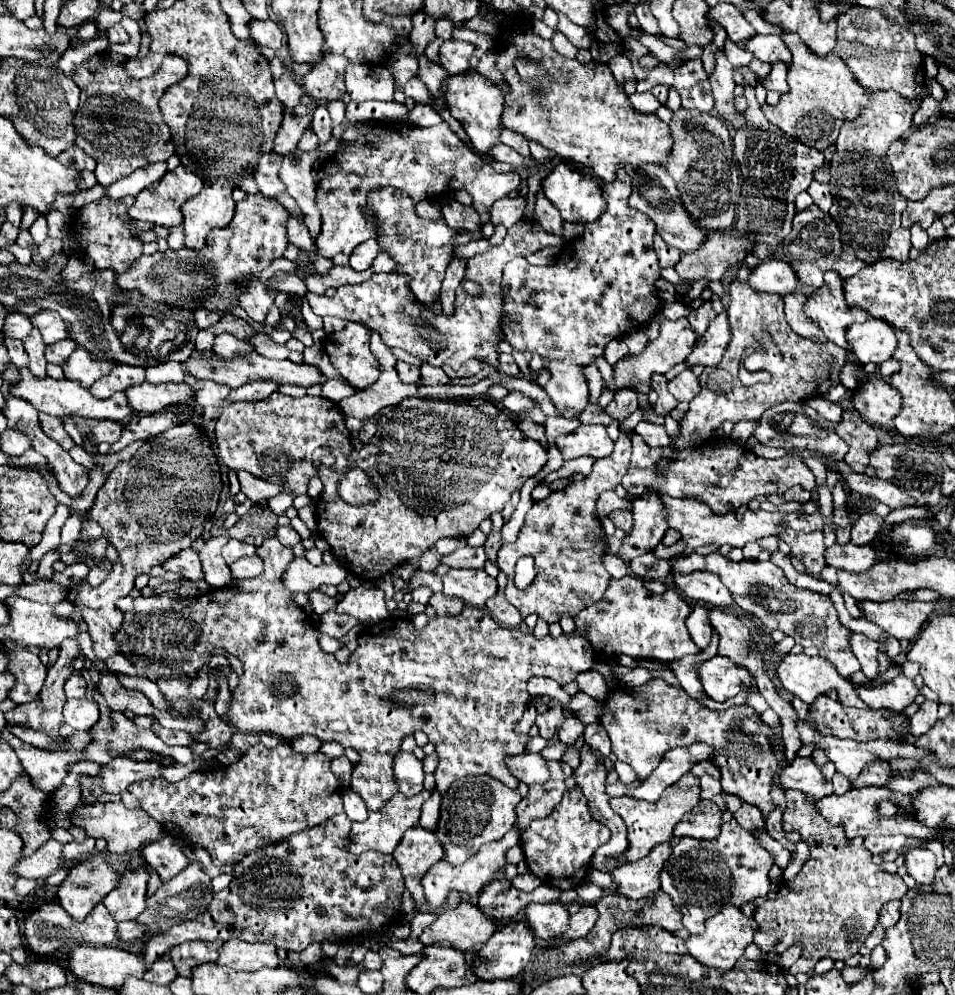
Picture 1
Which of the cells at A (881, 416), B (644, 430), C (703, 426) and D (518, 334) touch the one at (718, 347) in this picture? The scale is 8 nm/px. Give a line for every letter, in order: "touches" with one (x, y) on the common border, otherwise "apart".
A: apart
B: apart
C: touches (727, 344)
D: apart

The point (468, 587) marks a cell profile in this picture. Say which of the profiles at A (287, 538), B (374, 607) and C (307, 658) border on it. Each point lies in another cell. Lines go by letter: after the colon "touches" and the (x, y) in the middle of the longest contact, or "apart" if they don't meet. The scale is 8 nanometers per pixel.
A: apart
B: apart
C: touches (474, 606)

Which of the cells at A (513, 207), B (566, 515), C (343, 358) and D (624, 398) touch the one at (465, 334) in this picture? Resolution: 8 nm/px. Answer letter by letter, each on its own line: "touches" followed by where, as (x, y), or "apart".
A: touches (515, 222)
B: apart
C: touches (357, 322)
D: apart

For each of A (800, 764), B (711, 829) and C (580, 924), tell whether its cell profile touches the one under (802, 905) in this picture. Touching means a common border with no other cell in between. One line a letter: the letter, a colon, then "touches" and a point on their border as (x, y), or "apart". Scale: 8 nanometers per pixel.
A: touches (801, 791)
B: apart
C: apart

